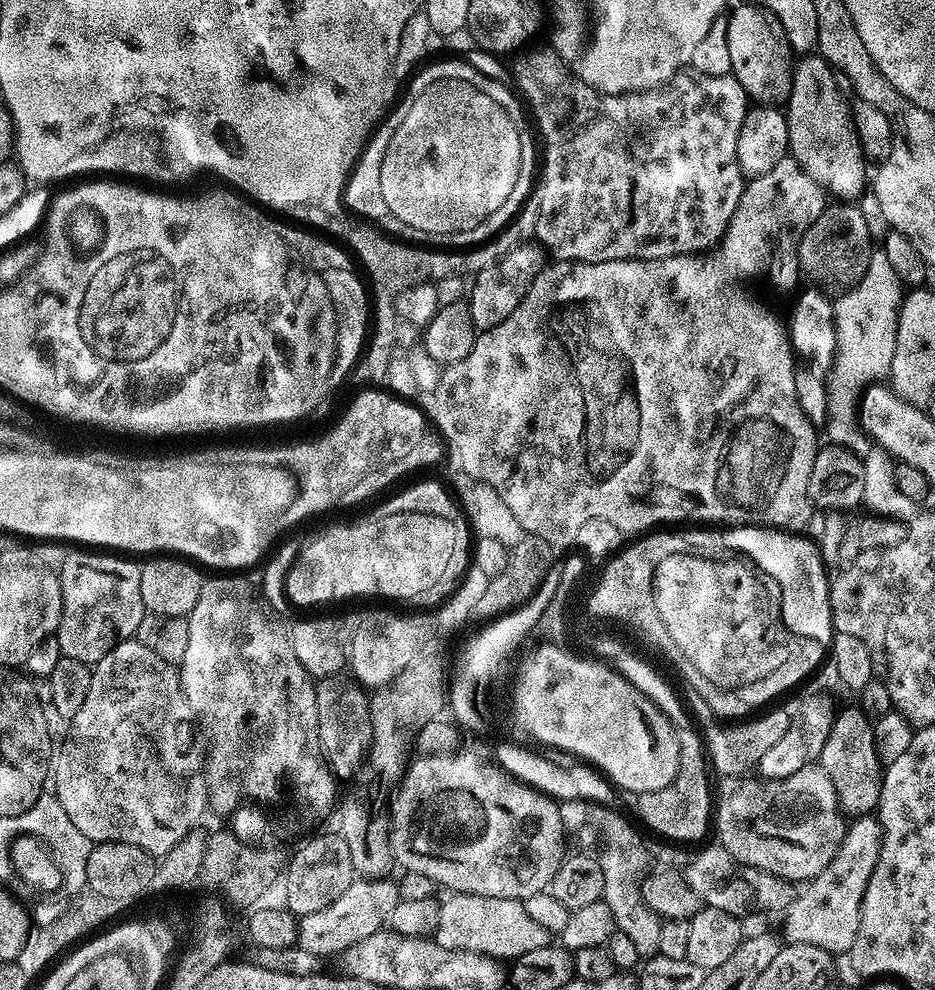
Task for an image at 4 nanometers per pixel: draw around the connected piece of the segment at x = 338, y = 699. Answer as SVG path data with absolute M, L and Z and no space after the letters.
M338 676L325 677L316 684L314 731L320 744L321 755L331 769L332 775L346 782L355 777L367 759L373 730L369 710L371 699L367 691L355 683L344 684L340 679Z

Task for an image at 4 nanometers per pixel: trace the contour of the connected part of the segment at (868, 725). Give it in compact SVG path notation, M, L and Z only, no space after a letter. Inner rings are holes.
M841 707L836 713L826 746L822 746L818 764L826 770L840 799L840 807L849 817L867 816L877 811L880 802L882 765L876 753L876 739L872 733L873 721L859 707Z

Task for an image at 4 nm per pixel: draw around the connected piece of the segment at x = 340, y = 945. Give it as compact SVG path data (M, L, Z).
M357 878L350 886L346 886L346 890L337 900L330 902L330 906L322 910L314 910L314 914L299 917L298 947L302 950L310 950L310 954L318 954L322 958L334 956L338 952L347 953L348 948L354 946L354 942L362 942L362 938L370 938L370 934L381 931L387 925L388 916L399 900L401 900L399 890L392 880L390 882L388 878Z

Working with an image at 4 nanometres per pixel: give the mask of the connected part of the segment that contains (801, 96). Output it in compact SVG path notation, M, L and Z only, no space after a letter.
M804 54L799 57L795 61L794 67L792 69L792 89L790 90L790 94L788 95L786 101L786 115L788 118L788 151L796 161L802 166L804 170L816 182L821 184L824 188L825 193L834 195L836 198L856 198L852 196L856 196L860 191L864 188L864 164L866 165L866 157L864 155L863 150L860 149L860 139L858 138L858 134L856 133L856 127L854 126L854 122L852 121L852 109L850 107L849 101L847 100L845 93L841 92L840 84L837 82L834 69L831 65L827 63L819 54Z

